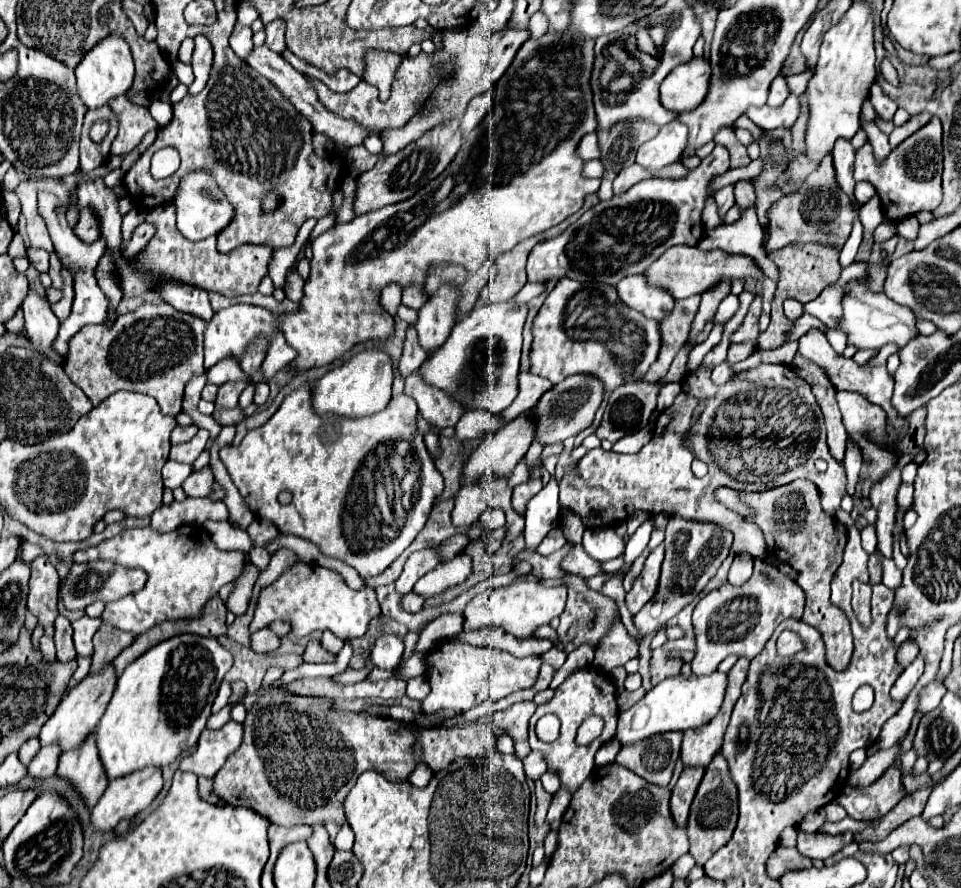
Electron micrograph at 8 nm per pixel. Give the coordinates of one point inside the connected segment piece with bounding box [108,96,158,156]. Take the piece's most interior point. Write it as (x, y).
(134, 121)

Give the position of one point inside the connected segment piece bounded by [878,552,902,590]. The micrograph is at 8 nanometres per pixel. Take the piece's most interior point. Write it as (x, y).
(892, 576)

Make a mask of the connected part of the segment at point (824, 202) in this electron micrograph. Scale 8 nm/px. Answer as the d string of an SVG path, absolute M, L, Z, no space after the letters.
M830 154L824 156L820 166L804 180L804 184L796 192L782 196L770 208L768 216L770 216L770 224L768 224L766 252L780 250L792 242L804 242L804 244L814 242L814 244L824 244L842 250L844 242L852 232L852 224L856 218L852 198L844 196L844 192L840 192L840 186L836 184Z

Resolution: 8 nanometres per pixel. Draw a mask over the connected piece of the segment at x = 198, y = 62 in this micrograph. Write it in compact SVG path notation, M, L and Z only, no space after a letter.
M196 36L196 50L192 56L194 68L194 82L188 86L188 94L198 94L208 80L208 72L212 68L212 46L204 36Z

